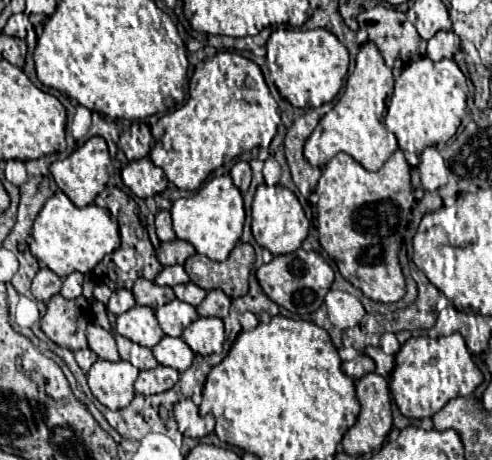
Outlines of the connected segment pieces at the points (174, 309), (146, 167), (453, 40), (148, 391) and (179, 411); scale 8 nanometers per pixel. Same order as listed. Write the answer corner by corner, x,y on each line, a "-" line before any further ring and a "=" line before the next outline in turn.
172,300
170,304
156,310
156,318
166,336
182,336
184,328
188,328
188,324
192,324
198,314
194,306
180,300
=
150,158
130,162
122,170
122,182
138,198
148,198
148,196
160,194
168,186
168,178
164,176
164,172
160,168
156,168
150,162
=
452,30
438,32
434,38
428,40
428,58
434,62
442,58
454,58
458,50
460,50
460,38
=
156,366
154,370
140,372
140,376
134,384
136,394
144,394
144,396
162,394
178,382
178,376
180,374
174,368
168,368
168,366
=
180,400
174,408
178,432
188,438
204,438
214,432
214,416
200,416
198,406
192,400

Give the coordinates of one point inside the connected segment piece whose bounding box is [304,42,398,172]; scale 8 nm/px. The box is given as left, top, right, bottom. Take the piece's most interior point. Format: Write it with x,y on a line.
355,126

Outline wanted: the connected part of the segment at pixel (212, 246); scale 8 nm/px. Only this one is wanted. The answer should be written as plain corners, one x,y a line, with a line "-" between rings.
214,176
194,196
178,198
172,208
172,226
180,240
190,242
198,254
210,260
224,262
242,236
244,202
240,190
232,184
230,176

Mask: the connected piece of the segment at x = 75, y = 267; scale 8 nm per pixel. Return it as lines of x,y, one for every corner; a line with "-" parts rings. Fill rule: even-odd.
58,190
52,198
46,200
32,226
30,252
38,262
42,262
60,278
66,278
72,272
82,274
90,272
104,256
112,254
118,246
120,246
118,224
110,216
110,212
96,204
76,208
62,190

